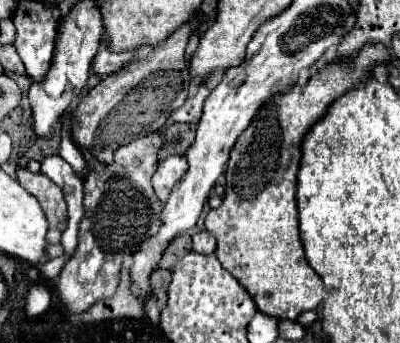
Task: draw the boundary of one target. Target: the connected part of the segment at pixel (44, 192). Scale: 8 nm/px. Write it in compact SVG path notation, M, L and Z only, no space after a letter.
M27 168L17 170L17 180L27 192L31 192L39 200L49 222L47 240L51 244L61 242L61 234L67 224L67 204L61 188L53 184L53 180L49 180L45 174L33 174Z

